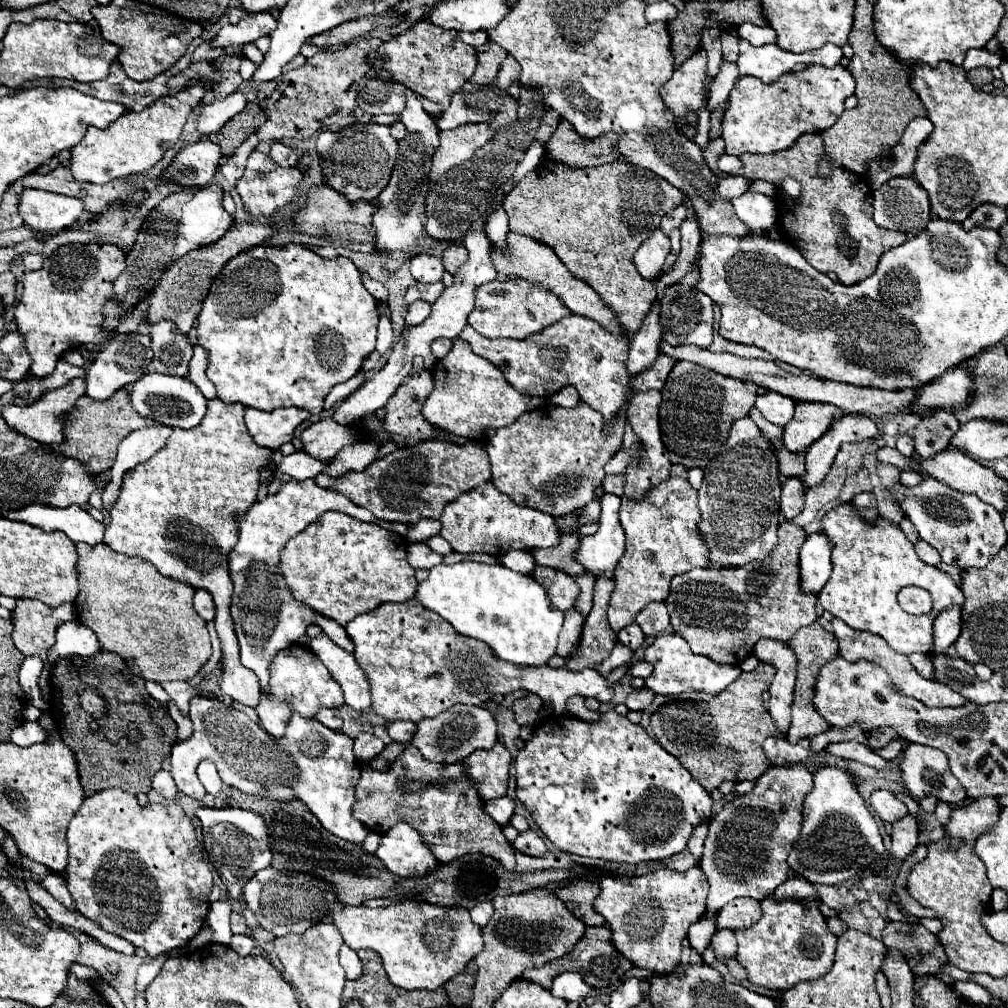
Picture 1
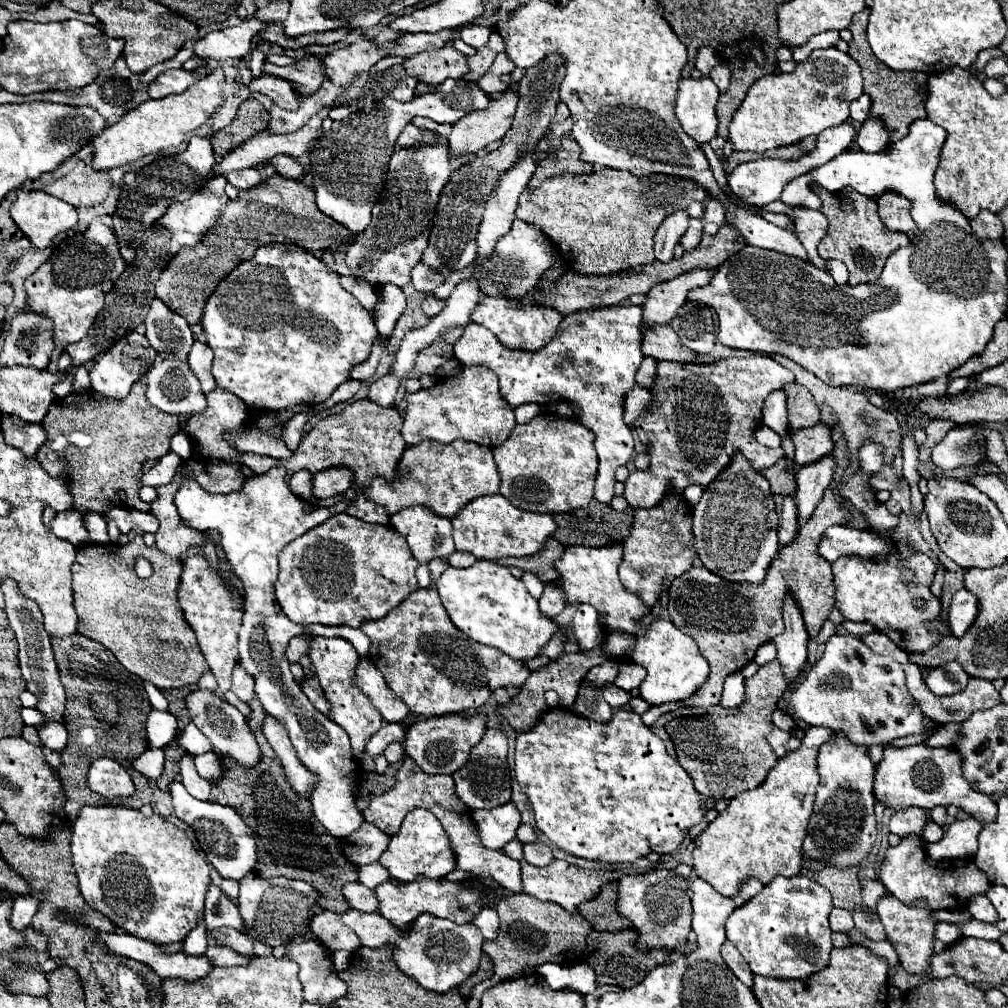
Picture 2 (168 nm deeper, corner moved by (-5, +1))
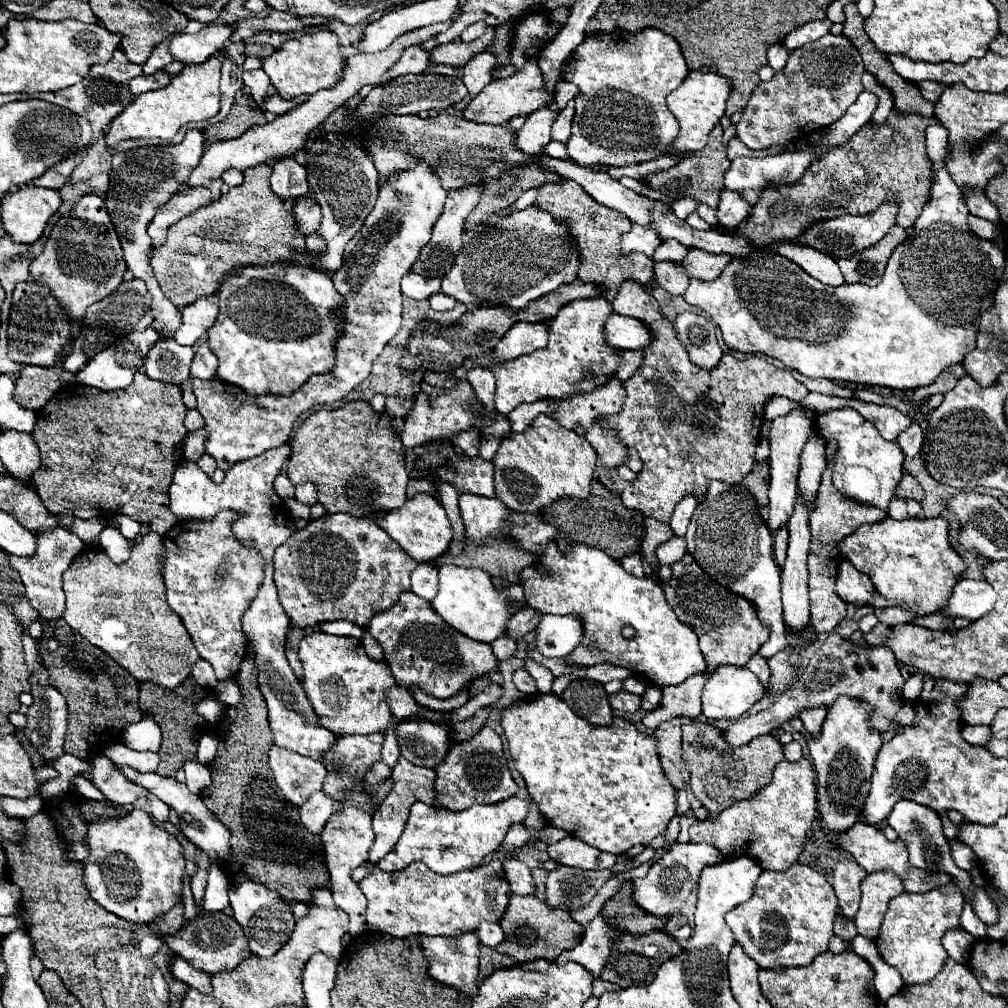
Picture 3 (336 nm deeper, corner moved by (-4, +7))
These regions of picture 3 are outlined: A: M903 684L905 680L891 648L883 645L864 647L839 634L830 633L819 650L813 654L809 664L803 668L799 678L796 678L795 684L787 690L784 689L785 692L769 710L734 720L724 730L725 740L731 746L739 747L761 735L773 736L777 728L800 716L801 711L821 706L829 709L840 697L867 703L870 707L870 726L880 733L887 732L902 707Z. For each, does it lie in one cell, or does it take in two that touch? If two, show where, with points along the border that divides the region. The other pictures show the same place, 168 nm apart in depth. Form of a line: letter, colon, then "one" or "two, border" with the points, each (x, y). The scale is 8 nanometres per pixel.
A: one

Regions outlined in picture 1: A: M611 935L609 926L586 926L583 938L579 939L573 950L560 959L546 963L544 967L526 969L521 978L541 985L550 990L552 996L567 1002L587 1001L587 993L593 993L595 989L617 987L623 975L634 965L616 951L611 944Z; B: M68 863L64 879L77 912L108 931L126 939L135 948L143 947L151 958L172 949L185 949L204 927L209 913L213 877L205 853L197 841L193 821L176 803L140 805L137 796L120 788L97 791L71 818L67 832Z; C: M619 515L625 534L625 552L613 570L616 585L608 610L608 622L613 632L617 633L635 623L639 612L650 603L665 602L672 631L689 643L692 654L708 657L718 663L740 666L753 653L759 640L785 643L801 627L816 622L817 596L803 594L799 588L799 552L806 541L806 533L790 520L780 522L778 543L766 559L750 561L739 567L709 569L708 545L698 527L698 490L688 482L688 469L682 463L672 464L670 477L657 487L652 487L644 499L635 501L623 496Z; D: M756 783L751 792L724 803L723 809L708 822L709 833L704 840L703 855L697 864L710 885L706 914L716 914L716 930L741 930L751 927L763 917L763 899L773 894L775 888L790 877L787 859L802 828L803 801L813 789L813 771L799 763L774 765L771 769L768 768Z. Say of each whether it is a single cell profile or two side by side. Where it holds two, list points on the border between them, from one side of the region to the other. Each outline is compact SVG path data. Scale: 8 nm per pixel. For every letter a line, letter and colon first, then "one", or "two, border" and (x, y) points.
A: two, border (550, 989), (552, 981), (565, 971), (576, 972), (594, 989)
B: one
C: two, border (707, 568), (696, 567), (677, 574), (670, 581), (669, 592), (664, 601)
D: two, border (760, 902), (746, 896), (738, 897), (730, 900), (716, 914)

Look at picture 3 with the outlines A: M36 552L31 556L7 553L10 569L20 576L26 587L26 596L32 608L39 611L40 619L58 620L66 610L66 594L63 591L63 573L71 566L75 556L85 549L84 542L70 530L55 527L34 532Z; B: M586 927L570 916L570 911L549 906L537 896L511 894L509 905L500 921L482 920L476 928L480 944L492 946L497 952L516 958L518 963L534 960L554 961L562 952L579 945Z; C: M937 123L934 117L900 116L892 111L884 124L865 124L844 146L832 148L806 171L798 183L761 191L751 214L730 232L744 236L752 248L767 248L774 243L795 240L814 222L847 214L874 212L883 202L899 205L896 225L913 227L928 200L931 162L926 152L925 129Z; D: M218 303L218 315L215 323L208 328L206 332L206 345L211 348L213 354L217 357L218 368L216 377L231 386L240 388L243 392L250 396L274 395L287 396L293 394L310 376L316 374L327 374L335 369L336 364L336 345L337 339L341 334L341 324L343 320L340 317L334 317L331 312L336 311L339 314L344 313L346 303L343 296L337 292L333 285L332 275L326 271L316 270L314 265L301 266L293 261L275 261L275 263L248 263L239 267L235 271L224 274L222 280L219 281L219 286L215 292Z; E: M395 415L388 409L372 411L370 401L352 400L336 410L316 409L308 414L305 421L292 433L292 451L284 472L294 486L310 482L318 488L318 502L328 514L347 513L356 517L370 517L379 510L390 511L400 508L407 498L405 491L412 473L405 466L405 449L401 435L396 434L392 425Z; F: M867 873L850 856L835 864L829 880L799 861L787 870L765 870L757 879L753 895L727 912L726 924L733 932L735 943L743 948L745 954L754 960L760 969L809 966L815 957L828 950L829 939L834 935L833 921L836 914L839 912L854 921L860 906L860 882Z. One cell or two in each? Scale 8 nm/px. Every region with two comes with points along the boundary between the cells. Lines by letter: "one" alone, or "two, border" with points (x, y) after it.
A: one
B: two, border (500, 921), (499, 925), (504, 938), (494, 947)
C: one
D: one
E: one
F: two, border (829, 880), (835, 896), (839, 911)

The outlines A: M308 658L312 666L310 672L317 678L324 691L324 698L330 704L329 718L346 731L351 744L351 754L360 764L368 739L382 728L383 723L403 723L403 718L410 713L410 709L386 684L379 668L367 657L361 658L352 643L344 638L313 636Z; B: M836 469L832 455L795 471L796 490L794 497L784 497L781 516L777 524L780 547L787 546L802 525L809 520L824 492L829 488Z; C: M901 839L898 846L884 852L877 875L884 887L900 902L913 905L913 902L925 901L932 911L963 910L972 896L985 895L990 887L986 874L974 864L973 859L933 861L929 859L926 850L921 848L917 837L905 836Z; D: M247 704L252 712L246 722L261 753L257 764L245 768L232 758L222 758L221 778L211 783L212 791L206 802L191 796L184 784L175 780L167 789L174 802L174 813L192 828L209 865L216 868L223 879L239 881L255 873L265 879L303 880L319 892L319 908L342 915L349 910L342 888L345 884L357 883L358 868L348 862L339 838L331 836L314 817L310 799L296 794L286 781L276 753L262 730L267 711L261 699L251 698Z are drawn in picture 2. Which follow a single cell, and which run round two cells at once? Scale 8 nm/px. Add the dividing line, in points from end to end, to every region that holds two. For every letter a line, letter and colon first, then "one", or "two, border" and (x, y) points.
A: two, border (361, 658), (355, 667), (354, 679), (385, 722)
B: two, border (793, 497), (796, 513), (798, 529)
C: one
D: two, border (209, 801), (233, 808), (251, 830), (256, 855), (253, 872)

